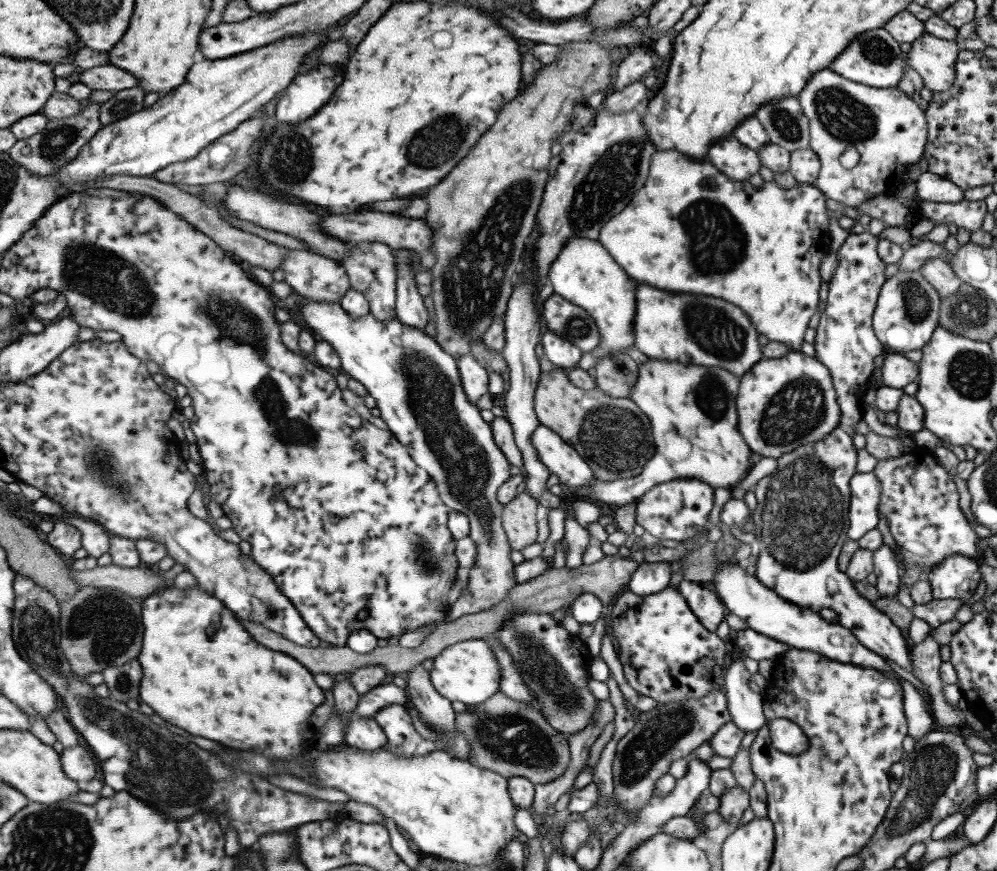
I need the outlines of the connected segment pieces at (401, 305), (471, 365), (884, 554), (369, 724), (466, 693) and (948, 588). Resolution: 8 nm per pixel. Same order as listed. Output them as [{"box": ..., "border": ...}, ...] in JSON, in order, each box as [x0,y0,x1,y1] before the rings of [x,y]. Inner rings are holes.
[{"box":[397,248,429,332],"border":[[[399,248],[397,252],[397,318],[401,324],[407,324],[409,328],[425,332],[429,324],[429,312],[425,308],[423,296],[419,294],[419,284],[413,268],[413,254],[415,250]]]},{"box":[459,356,489,406],"border":[[[463,356],[459,358],[459,370],[463,374],[463,388],[467,392],[467,398],[471,404],[477,406],[483,394],[489,394],[489,370],[473,356]]]},{"box":[873,544,899,598],"border":[[[881,544],[877,550],[873,550],[873,574],[877,576],[877,590],[885,598],[893,598],[899,590],[899,570],[893,558],[893,552]]]},{"box":[345,718,389,752],"border":[[[353,718],[345,738],[345,746],[377,752],[389,746],[389,738],[375,718]]]},{"box":[431,640,503,706],"border":[[[467,640],[447,648],[443,654],[435,658],[431,680],[441,692],[441,696],[449,698],[451,702],[463,702],[465,706],[479,706],[501,692],[503,688],[503,668],[499,664],[497,652],[493,644],[487,640]]]},{"box":[925,554,981,602],"border":[[[953,554],[937,566],[933,566],[925,574],[925,578],[931,584],[933,600],[959,598],[967,602],[973,596],[977,582],[981,580],[981,574],[975,560],[963,554]]]}]

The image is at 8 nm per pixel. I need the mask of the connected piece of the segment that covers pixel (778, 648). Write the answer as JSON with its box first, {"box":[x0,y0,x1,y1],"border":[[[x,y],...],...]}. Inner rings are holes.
{"box":[733,628,789,660],"border":[[[751,628],[739,630],[733,636],[733,642],[737,644],[737,648],[741,648],[741,652],[751,658],[751,660],[779,660],[781,654],[785,654],[789,650],[787,644],[771,640]]]}

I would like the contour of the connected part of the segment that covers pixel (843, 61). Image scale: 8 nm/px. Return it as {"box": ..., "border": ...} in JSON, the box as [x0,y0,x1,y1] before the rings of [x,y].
{"box":[829,28,905,88],"border":[[[875,28],[875,30],[867,30],[867,32],[859,34],[843,50],[843,54],[839,54],[835,58],[835,62],[829,66],[829,70],[833,70],[835,74],[839,74],[851,82],[859,82],[865,86],[895,88],[905,74],[905,64],[901,60],[901,54],[903,52],[899,50],[899,42],[893,40],[891,34],[885,28]]]}

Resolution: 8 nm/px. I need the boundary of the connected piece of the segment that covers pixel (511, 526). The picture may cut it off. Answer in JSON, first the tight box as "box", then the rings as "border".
{"box":[503,492,539,550],"border":[[[529,492],[519,494],[511,504],[505,506],[503,526],[507,528],[513,550],[523,550],[531,544],[537,544],[537,508],[539,500]]]}

